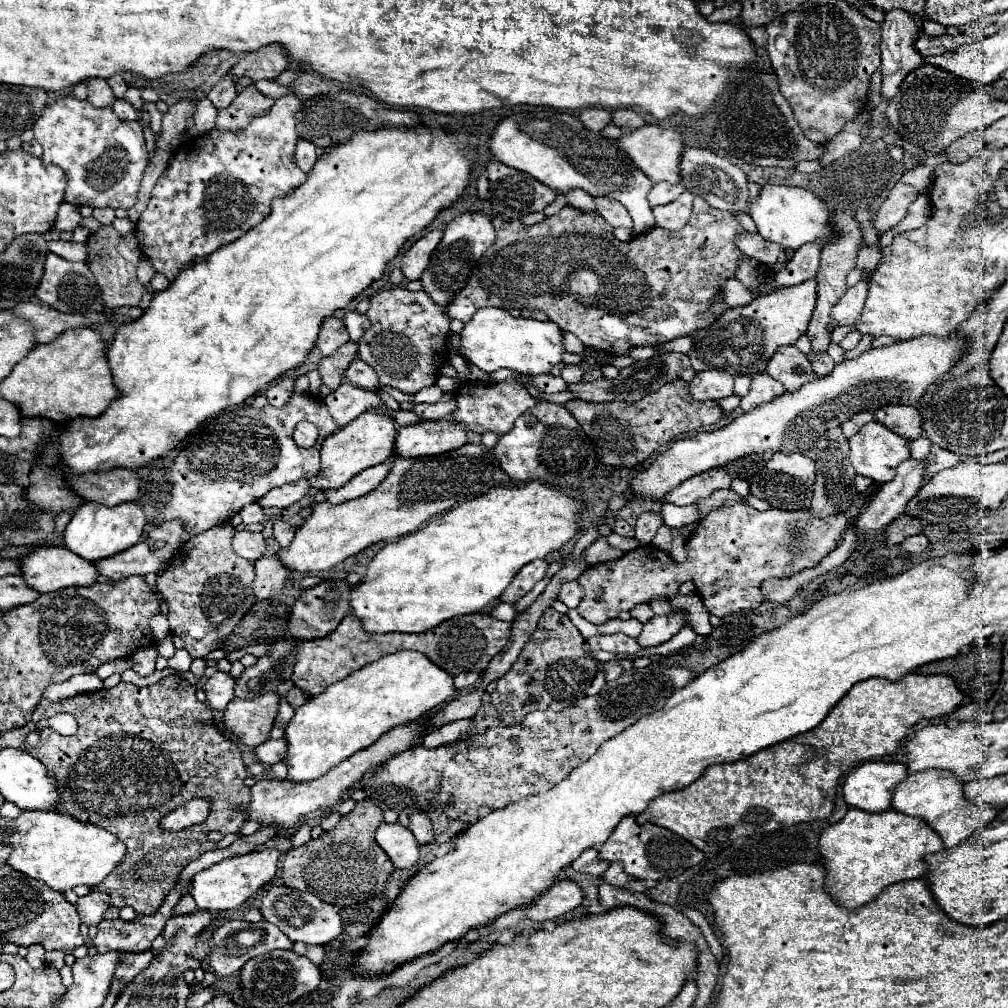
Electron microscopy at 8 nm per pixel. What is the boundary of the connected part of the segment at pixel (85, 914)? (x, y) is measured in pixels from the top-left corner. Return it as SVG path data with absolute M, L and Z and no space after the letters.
M91 890L87 896L79 898L75 904L83 924L89 928L95 928L103 920L103 914L109 906L111 906L111 896L99 890Z

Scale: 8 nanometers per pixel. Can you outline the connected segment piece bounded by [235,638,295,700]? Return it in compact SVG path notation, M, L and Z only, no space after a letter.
M287 638L273 644L271 652L261 656L253 666L235 680L235 698L253 700L255 696L275 692L277 686L291 678L293 672L293 646L295 640Z

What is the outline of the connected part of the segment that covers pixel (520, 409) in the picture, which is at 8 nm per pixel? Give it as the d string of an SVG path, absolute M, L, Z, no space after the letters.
M507 378L505 382L493 386L483 386L483 384L459 386L455 390L455 400L457 400L457 408L451 412L451 418L457 420L467 432L475 432L475 434L495 432L499 436L509 432L513 428L513 422L535 404L535 398L529 394L529 390L523 384L519 384L515 378Z

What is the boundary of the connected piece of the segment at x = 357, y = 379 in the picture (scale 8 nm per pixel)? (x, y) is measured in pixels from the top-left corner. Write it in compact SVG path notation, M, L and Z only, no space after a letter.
M355 358L349 368L345 370L345 378L365 390L375 390L379 386L379 378L373 372L373 368L369 368L369 364L365 364L361 358Z

